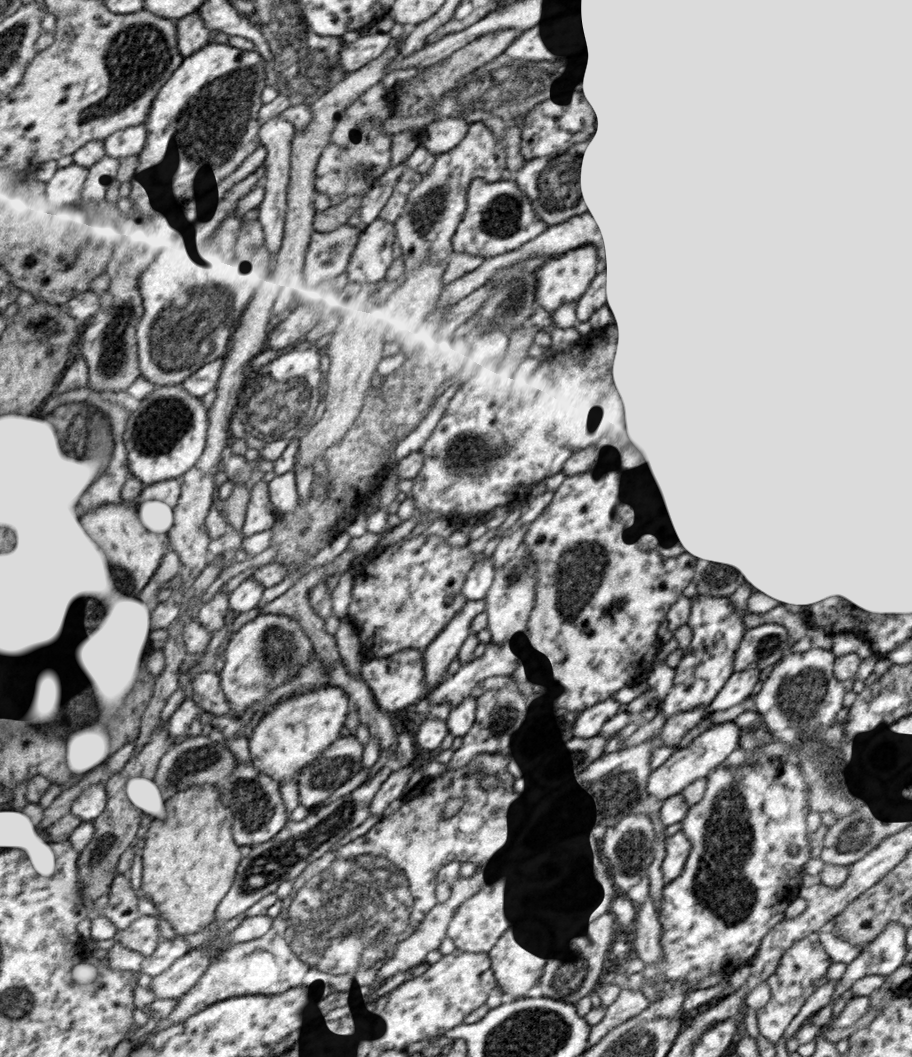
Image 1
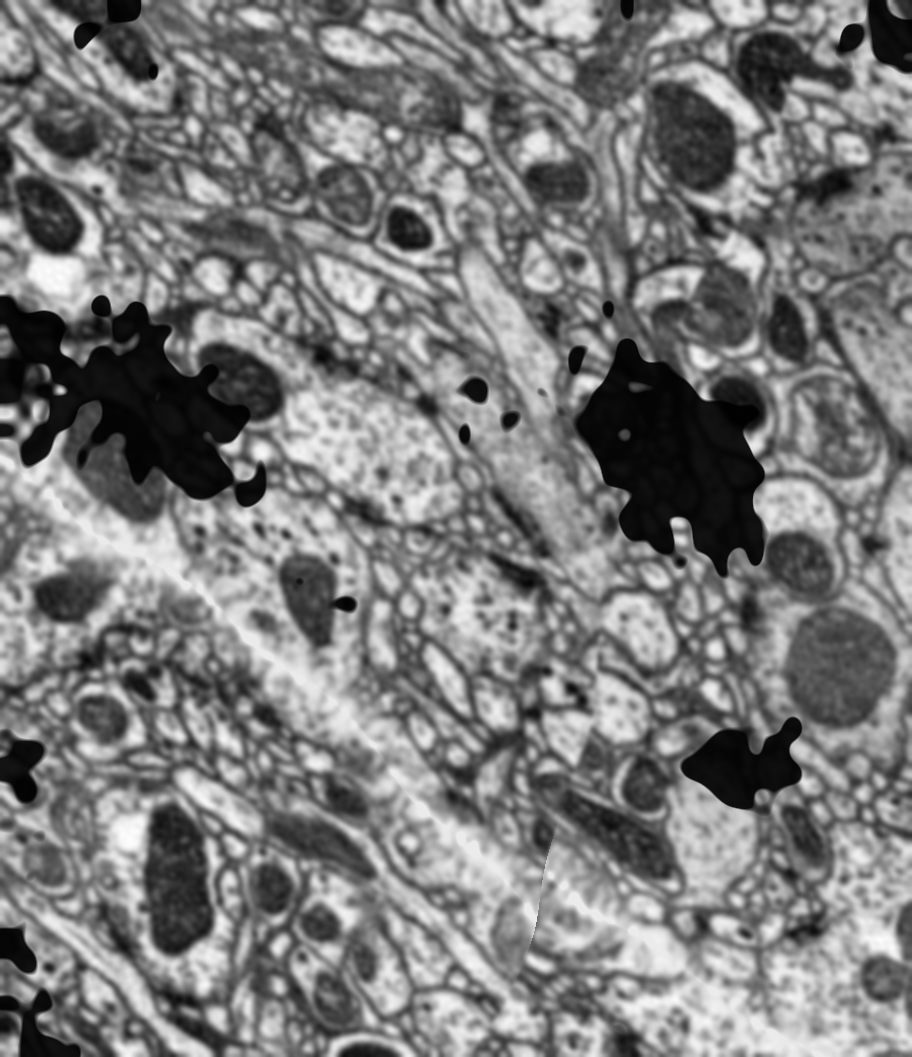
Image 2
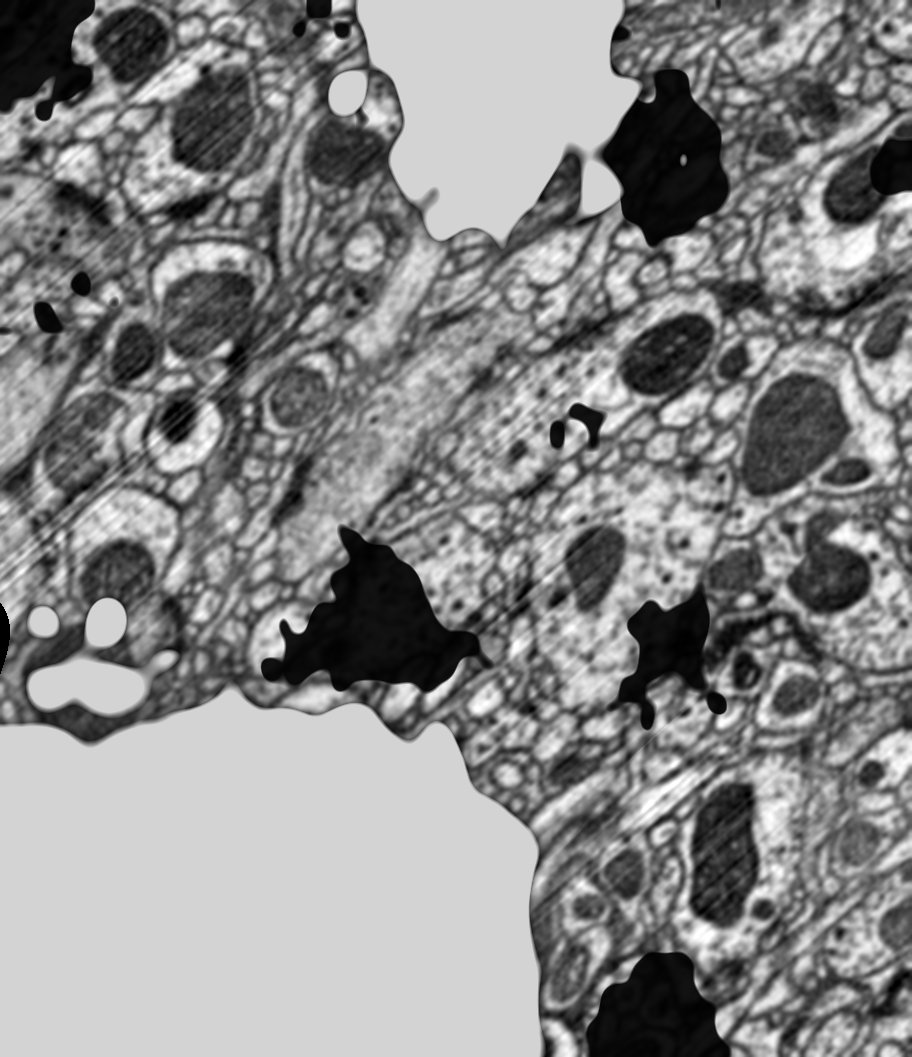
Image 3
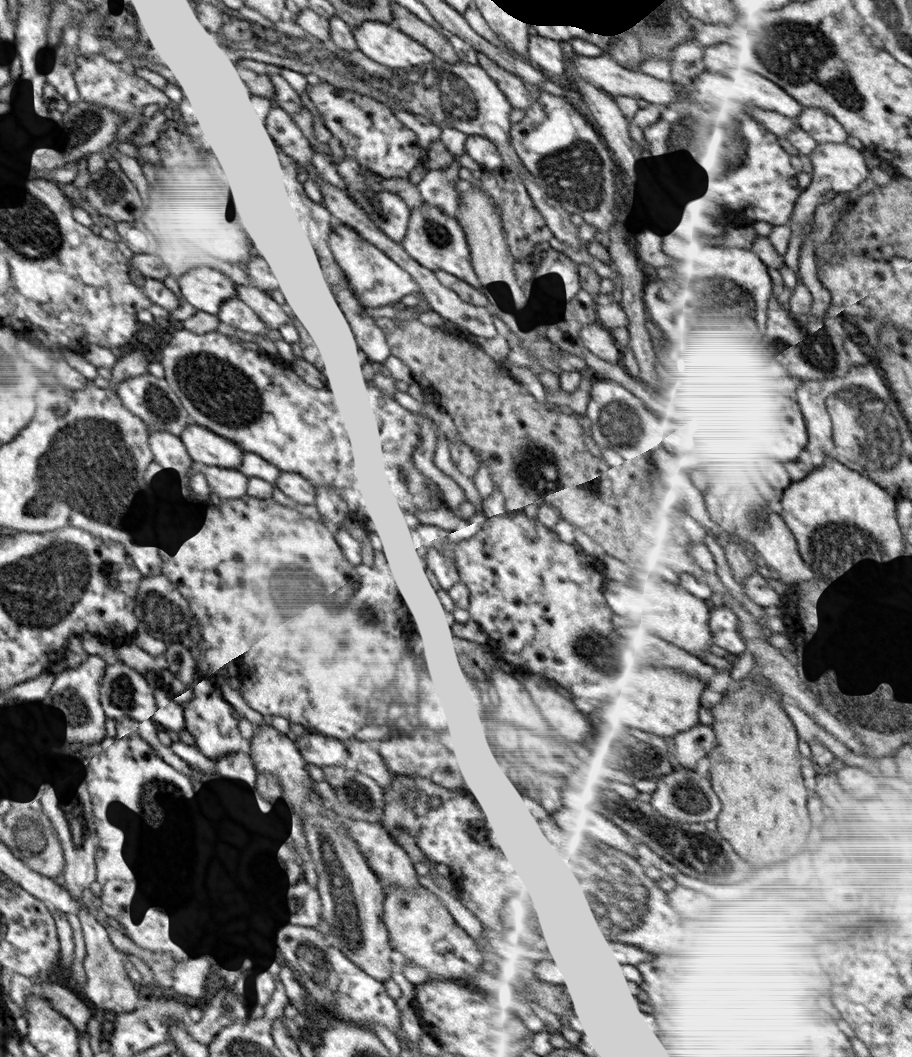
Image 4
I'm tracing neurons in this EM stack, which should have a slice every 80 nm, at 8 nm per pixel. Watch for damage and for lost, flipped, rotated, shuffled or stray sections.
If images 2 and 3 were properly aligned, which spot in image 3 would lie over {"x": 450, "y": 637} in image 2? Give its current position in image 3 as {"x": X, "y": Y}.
{"x": 458, "y": 611}

